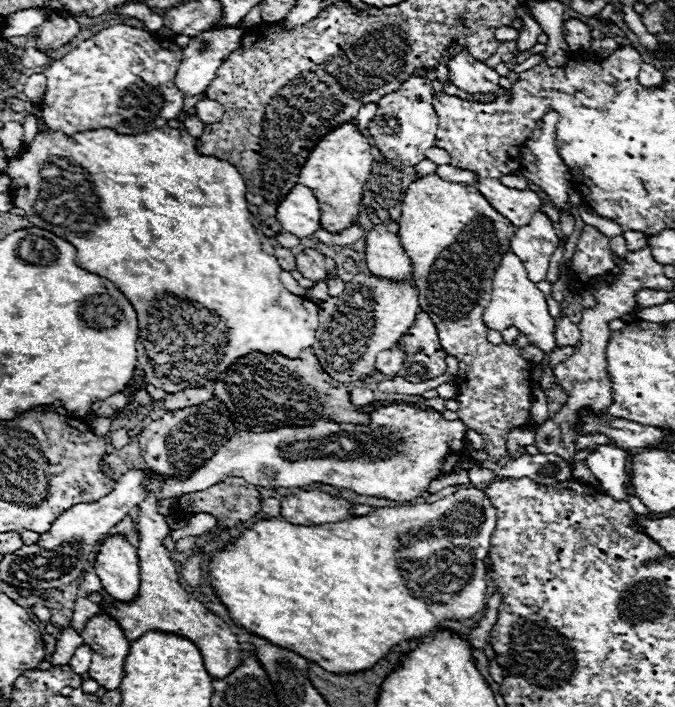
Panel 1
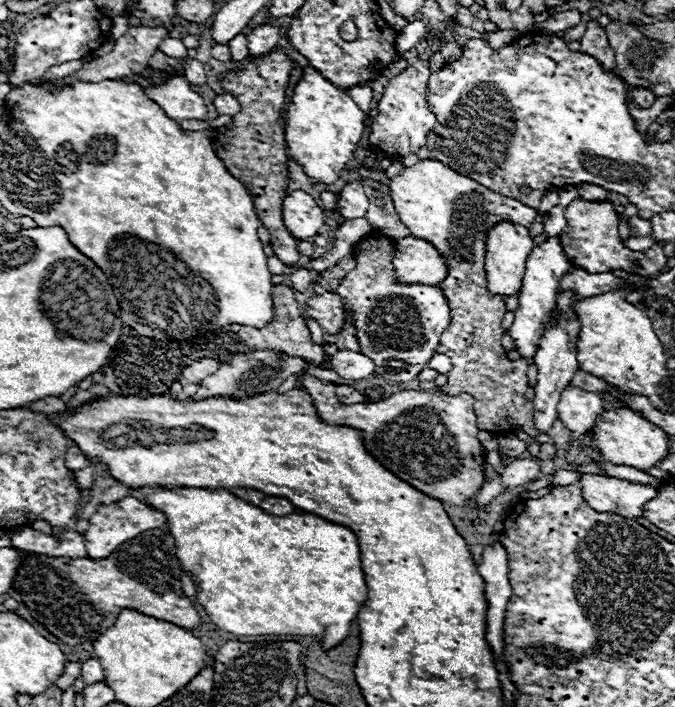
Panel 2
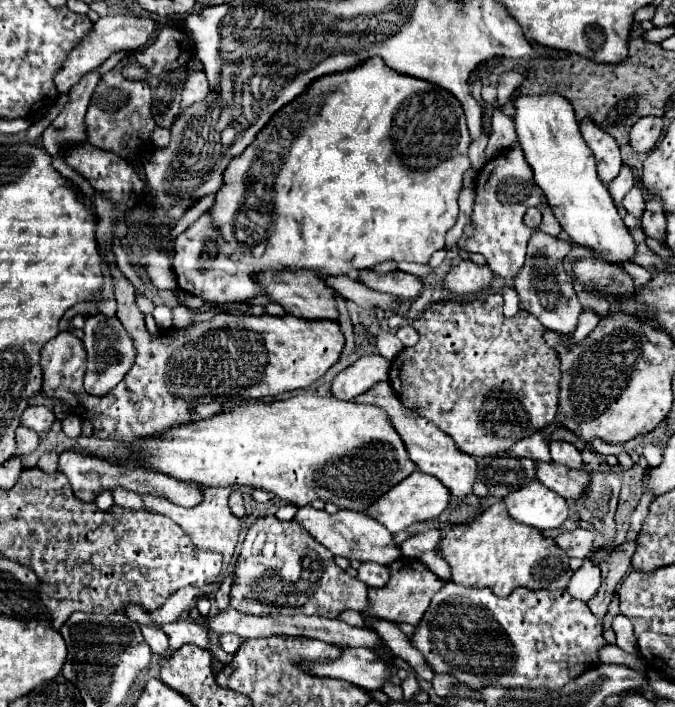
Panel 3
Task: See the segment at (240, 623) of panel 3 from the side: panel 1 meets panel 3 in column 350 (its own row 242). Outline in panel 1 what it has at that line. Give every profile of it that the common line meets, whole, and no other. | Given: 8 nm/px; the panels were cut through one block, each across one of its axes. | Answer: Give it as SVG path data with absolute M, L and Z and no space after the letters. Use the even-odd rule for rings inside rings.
M628 230L628 232L624 232L624 238L626 238L626 246L628 246L630 252L648 246L648 244L646 244L646 242L648 242L648 236L646 236L646 234L640 234L640 232L632 232L632 230Z

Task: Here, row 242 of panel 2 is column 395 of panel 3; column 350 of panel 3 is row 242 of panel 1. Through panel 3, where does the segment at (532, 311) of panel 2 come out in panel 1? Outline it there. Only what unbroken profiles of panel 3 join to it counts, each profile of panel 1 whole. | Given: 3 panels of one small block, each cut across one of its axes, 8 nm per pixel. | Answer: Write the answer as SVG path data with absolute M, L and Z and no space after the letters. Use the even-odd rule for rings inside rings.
M536 212L528 226L516 230L510 242L510 250L524 262L528 280L540 282L548 274L550 256L554 254L558 244L560 240L556 230L552 228L552 222L546 218L546 214Z

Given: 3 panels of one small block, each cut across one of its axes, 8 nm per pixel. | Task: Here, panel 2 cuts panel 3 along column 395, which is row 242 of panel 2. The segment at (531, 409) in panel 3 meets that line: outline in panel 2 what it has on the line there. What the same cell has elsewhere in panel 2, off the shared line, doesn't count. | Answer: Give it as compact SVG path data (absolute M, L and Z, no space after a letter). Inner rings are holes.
M372 230L366 238L362 238L354 246L356 268L342 280L342 284L336 288L336 294L342 296L344 306L354 314L362 354L374 360L376 374L380 374L386 380L404 384L418 378L418 374L426 368L428 360L436 354L440 334L448 328L448 322L450 322L450 308L442 290L438 290L438 286L404 286L394 282L396 278L394 278L394 268L390 262L392 252L394 252L394 246L390 238L386 238L378 230Z

